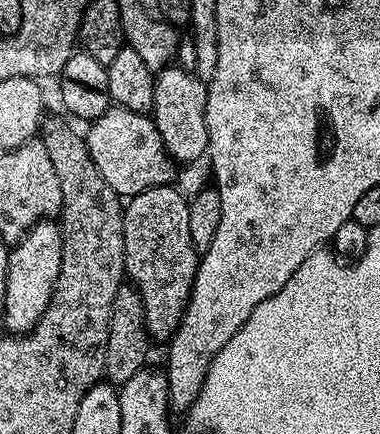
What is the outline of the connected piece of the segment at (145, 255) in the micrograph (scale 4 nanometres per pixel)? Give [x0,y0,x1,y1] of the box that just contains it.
[122,184,200,342]

